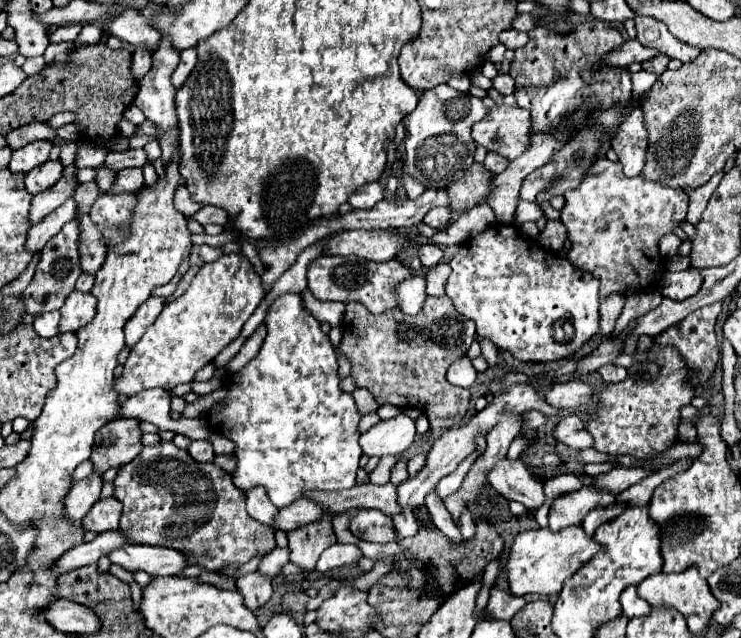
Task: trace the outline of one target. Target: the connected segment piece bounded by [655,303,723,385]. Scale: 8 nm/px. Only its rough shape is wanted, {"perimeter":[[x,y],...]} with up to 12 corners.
{"perimeter":[[723,303],[689,313],[655,339],[673,345],[707,381],[719,361],[715,321]]}

